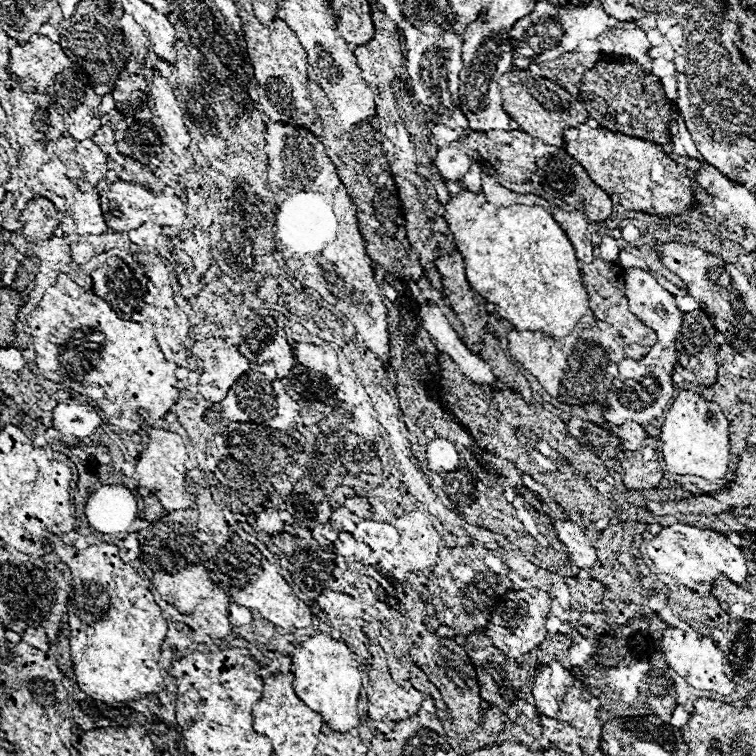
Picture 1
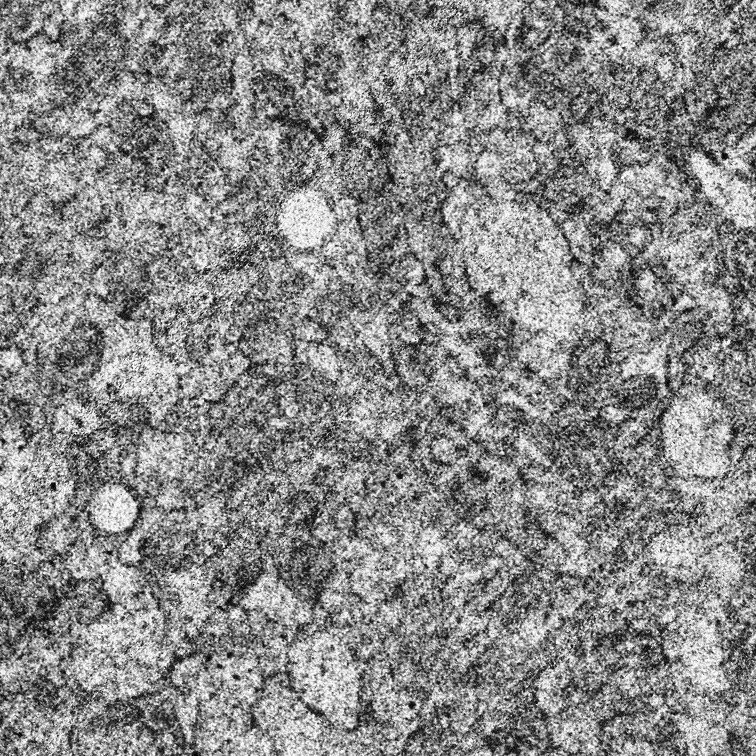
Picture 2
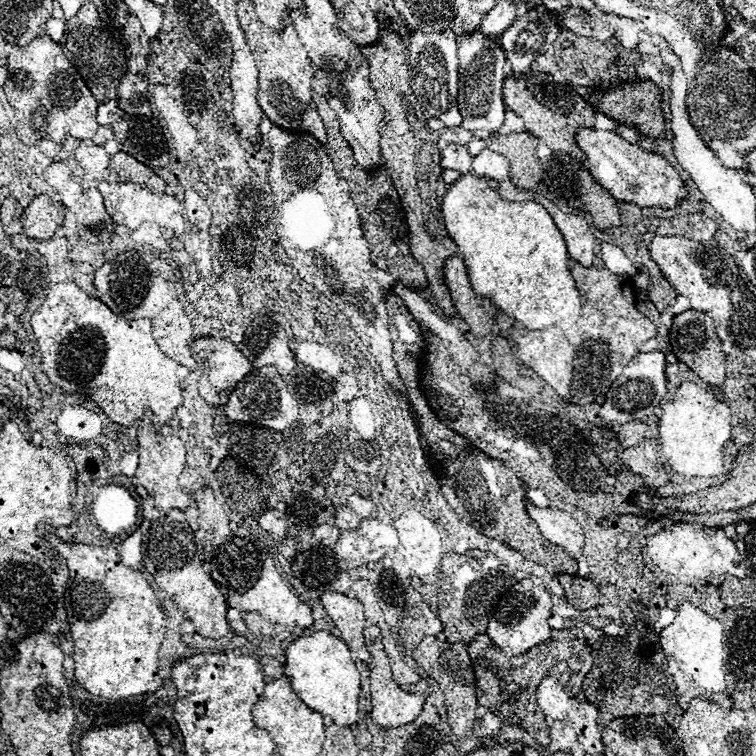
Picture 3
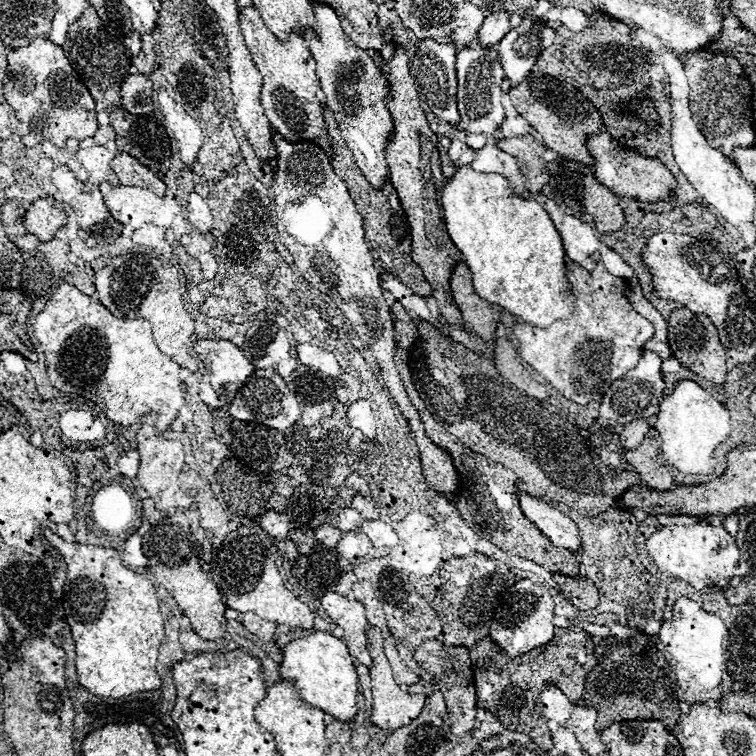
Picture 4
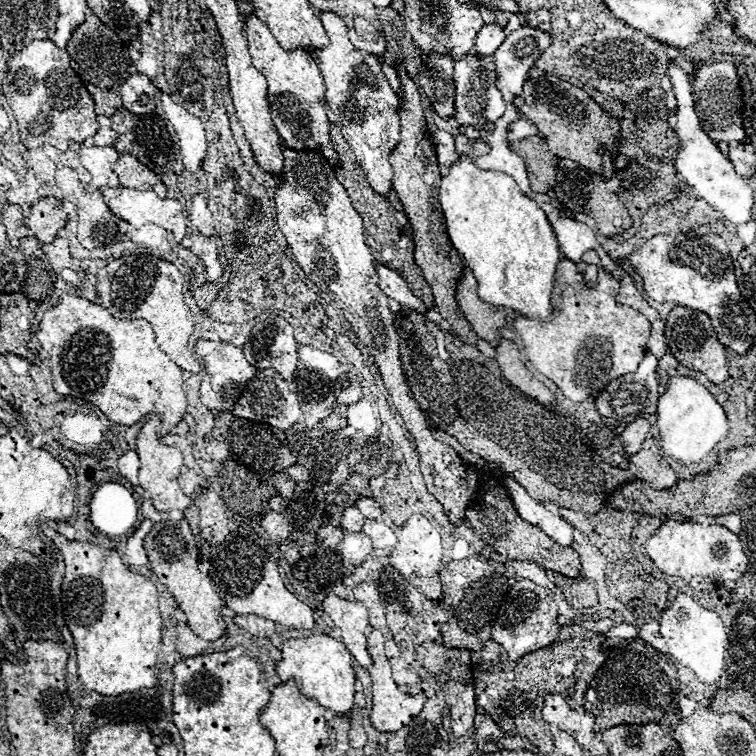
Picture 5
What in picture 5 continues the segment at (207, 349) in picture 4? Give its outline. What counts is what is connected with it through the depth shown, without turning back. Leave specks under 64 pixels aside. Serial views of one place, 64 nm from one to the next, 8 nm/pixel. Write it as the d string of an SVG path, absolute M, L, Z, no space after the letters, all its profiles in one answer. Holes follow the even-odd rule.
M198 340L194 344L196 352L200 354L200 358L206 364L206 376L202 380L200 386L200 400L202 404L212 410L212 412L224 412L224 410L232 410L232 406L236 404L236 398L240 398L240 394L244 392L244 386L252 380L252 376L256 376L256 368L250 366L244 358L244 352L228 342L212 342L212 340Z

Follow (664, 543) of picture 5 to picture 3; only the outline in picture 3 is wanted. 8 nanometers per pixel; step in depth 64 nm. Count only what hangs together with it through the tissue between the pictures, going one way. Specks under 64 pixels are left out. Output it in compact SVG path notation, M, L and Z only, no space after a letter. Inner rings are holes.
M690 522L662 528L658 534L650 536L648 544L646 544L646 552L664 576L676 578L684 584L694 584L694 586L704 582L704 578L708 578L708 582L716 582L718 578L724 578L724 576L744 578L746 570L748 570L736 550L734 542L724 534L722 528L708 528L708 526L700 526L700 524L690 524Z

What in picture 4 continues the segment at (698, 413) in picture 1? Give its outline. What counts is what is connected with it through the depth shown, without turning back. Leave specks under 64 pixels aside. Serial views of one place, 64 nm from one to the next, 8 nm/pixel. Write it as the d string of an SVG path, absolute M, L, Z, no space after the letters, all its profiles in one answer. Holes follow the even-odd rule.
M680 380L674 384L672 394L660 402L656 430L662 438L664 458L684 474L710 474L714 466L716 446L730 434L728 410L694 380Z

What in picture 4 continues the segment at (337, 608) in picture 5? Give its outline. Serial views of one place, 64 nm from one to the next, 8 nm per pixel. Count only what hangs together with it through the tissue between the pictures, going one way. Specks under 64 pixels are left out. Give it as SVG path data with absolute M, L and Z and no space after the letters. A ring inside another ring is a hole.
M326 592L322 596L324 612L334 620L336 626L342 628L342 638L350 650L350 654L364 666L372 664L372 658L366 648L366 608L358 600L348 600L336 592Z

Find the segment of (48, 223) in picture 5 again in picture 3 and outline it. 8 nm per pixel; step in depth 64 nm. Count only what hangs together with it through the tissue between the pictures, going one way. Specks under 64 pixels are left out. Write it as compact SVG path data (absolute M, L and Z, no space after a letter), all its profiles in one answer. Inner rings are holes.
M46 194L36 196L24 210L22 226L34 240L52 238L52 198Z

